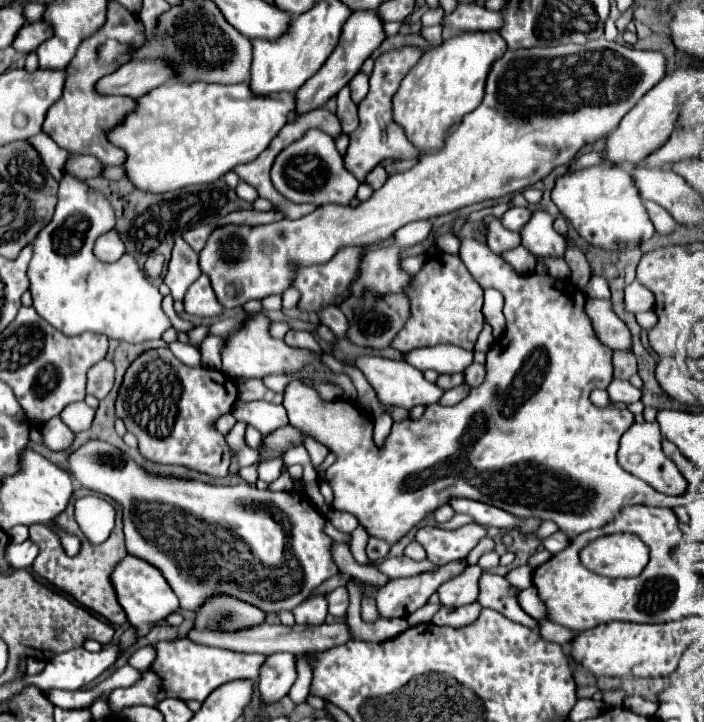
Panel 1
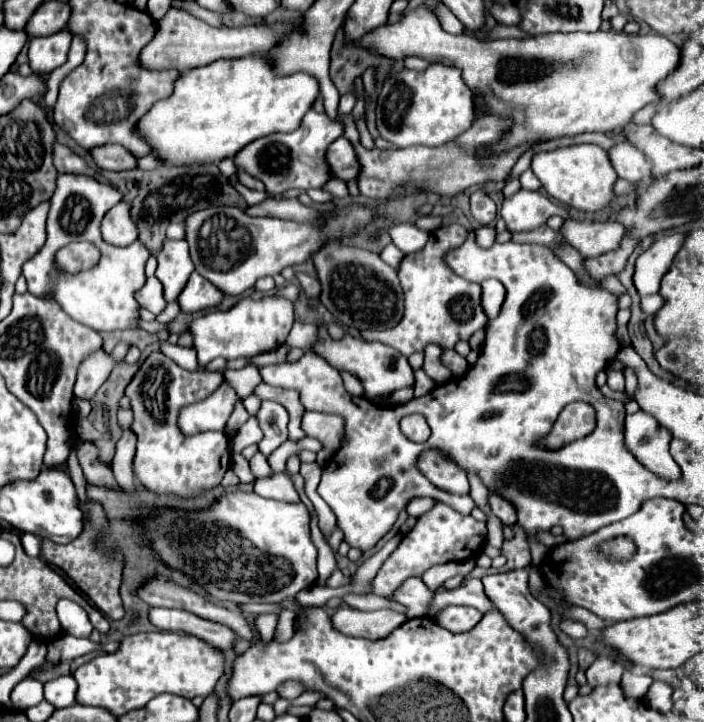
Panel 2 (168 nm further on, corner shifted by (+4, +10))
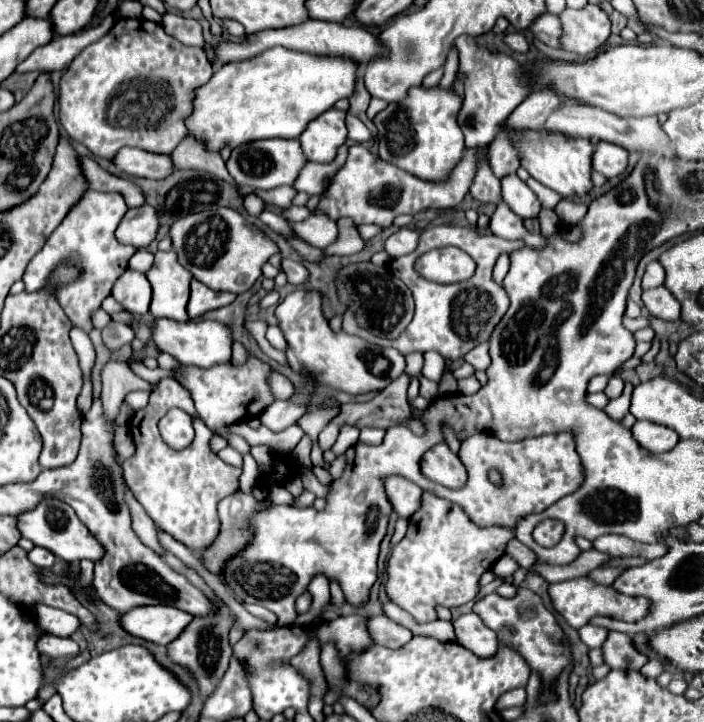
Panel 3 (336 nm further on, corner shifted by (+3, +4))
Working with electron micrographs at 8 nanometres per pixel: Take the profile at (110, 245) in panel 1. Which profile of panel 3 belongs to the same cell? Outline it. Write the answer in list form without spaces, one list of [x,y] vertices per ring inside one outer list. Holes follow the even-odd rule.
[[[142,204],[126,212],[116,230],[116,238],[118,242],[130,244],[140,250],[146,248],[156,238],[158,228],[160,228],[158,214],[154,212],[154,208],[150,208],[150,204]]]

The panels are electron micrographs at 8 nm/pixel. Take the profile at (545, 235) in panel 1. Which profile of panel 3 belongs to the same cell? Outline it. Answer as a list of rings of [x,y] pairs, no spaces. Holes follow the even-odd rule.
[[[516,174],[504,176],[502,180],[502,200],[522,218],[536,218],[540,212],[540,202],[536,194],[522,182]]]

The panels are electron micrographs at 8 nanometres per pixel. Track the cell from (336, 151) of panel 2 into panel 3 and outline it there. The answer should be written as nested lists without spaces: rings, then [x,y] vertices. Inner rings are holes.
[[[347,144],[342,145],[340,150],[338,150],[336,160],[330,162],[330,164],[314,164],[314,162],[306,164],[306,166],[302,168],[302,172],[298,174],[298,180],[294,180],[292,188],[294,188],[296,192],[306,192],[306,194],[310,194],[310,196],[320,194],[320,192],[326,188],[328,180],[330,180],[330,178],[336,174],[336,170],[344,164],[344,160],[346,160],[348,156],[348,148],[349,146]]]

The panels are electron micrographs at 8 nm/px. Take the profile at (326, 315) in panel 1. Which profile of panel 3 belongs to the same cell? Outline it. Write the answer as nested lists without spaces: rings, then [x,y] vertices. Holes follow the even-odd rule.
[[[282,258],[280,268],[282,268],[282,272],[288,276],[288,282],[290,282],[290,284],[302,284],[302,282],[308,280],[308,270],[306,270],[300,262]]]

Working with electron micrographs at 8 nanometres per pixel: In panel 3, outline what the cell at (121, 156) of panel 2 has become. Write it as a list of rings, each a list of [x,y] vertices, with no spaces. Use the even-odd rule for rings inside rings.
[[[122,148],[116,154],[114,164],[130,176],[154,180],[162,180],[170,176],[170,172],[174,172],[174,164],[168,154],[154,154],[140,148]]]

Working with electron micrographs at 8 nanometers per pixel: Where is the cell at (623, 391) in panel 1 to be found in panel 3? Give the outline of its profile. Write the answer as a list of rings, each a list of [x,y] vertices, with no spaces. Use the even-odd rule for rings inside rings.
[[[610,376],[608,380],[608,386],[604,388],[604,394],[612,400],[612,398],[618,398],[622,394],[622,388],[624,388],[624,382],[620,376]]]

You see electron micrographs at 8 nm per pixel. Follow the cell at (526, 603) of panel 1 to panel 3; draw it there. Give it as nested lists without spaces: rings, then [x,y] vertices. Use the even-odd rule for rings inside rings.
[[[610,632],[602,650],[604,650],[604,662],[610,668],[642,668],[644,662],[648,660],[642,652],[634,648],[632,638],[622,632]]]

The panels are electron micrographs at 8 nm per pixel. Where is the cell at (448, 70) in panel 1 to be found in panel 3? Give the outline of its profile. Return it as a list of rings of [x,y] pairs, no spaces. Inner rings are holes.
[[[412,88],[408,98],[398,104],[388,104],[388,108],[374,118],[378,128],[378,156],[422,180],[448,180],[464,152],[464,136],[456,122],[460,106],[462,100],[452,90]]]

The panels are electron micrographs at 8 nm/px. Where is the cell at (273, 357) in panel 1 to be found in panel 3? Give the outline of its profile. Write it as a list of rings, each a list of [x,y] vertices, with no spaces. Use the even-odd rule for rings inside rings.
[[[158,318],[152,322],[152,340],[160,348],[160,352],[166,352],[174,356],[178,362],[186,366],[200,366],[210,368],[222,362],[228,362],[232,356],[232,336],[230,330],[212,320],[190,320],[190,322],[176,322],[170,318]]]

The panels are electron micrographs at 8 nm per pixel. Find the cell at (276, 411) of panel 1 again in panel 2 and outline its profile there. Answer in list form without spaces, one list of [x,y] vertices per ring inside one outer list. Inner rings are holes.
[[[263,400],[257,412],[257,420],[265,434],[265,446],[259,444],[259,450],[263,456],[269,456],[279,444],[283,444],[288,438],[288,412],[279,402]]]

